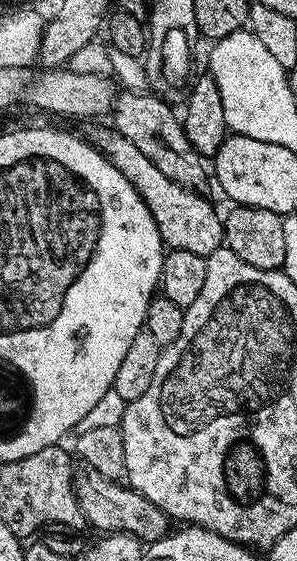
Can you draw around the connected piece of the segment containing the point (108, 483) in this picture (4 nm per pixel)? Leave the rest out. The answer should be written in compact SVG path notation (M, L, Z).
M95 472L77 473L74 478L78 508L82 512L84 522L92 525L99 532L110 534L129 534L142 544L151 544L168 537L170 519L158 508L158 504L150 504L146 496L115 478L107 478Z

